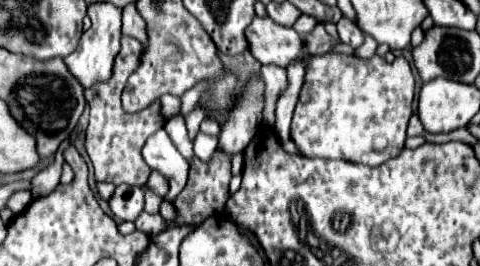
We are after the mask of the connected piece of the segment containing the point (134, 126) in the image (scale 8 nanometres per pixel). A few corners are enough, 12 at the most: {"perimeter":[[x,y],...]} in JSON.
{"perimeter":[[121,38],[113,76],[85,92],[85,150],[101,182],[147,180],[159,102],[127,114],[121,92],[143,44]]}

